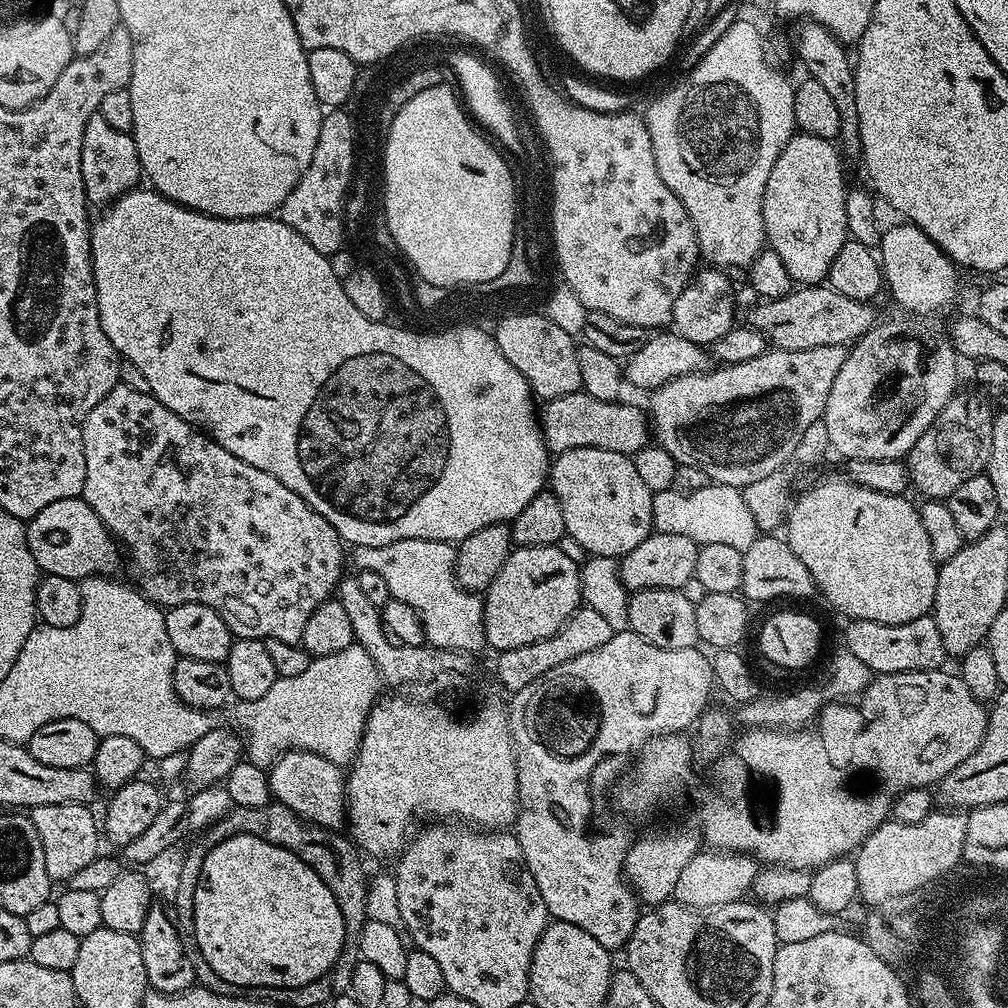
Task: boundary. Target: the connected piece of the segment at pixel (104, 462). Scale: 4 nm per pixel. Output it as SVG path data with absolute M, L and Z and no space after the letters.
M117 384L110 390L110 394L106 394L106 398L102 398L102 402L98 402L98 406L94 406L94 410L90 410L90 414L86 414L86 422L82 426L82 446L86 454L86 482L82 498L88 503L90 510L94 510L98 518L102 518L113 540L126 549L127 559L128 556L132 559L131 579L135 587L147 600L152 600L161 608L167 610L186 602L198 602L219 612L237 640L254 638L265 641L278 638L278 642L299 644L310 614L314 614L314 610L322 602L333 599L334 593L339 589L340 578L346 572L346 548L334 526L330 526L330 522L326 522L326 518L322 518L322 514L315 512L305 500L298 498L298 494L294 494L290 486L282 486L282 482L278 482L274 474L266 474L266 470L258 470L258 466L250 466L250 462L234 458L230 450L222 450L218 442L205 436L199 428L193 428L181 416L174 414L174 410L162 406L162 402L158 402L158 398L151 392L130 390L130 386Z

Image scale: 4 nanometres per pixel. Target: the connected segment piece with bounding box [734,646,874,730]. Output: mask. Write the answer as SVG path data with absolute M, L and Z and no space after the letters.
M843 646L832 656L832 669L828 672L828 681L824 684L824 689L819 692L816 688L800 688L797 692L792 692L789 696L784 696L781 700L768 701L764 694L757 695L756 699L749 700L747 704L741 704L734 712L735 719L744 723L745 729L750 728L770 728L773 730L800 730L811 725L819 717L820 709L826 702L840 702L845 698L859 697L860 693L872 683L874 673L850 650Z

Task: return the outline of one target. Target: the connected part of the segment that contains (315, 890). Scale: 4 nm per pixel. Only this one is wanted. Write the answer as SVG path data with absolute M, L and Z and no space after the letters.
M242 832L238 836L231 836L218 842L206 854L206 860L202 865L202 874L198 878L198 886L194 892L194 927L197 931L198 946L202 950L203 957L209 962L211 969L217 976L235 985L240 990L297 988L298 986L306 986L315 980L323 980L331 973L333 966L338 962L346 938L346 926L342 918L342 910L338 910L338 902L334 898L330 886L326 886L326 882L322 882L322 878L291 850L284 849L282 846L274 846L262 838L250 835L248 832Z

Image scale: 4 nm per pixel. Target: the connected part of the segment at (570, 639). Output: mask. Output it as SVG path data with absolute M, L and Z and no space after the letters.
M581 606L561 628L550 634L550 638L542 638L542 642L530 642L530 646L514 646L514 650L499 653L495 657L496 680L508 694L515 694L525 686L530 686L534 678L542 678L546 670L554 670L554 666L562 666L562 662L570 662L570 658L579 658L590 650L598 650L598 646L610 642L612 635L612 627L595 610Z

